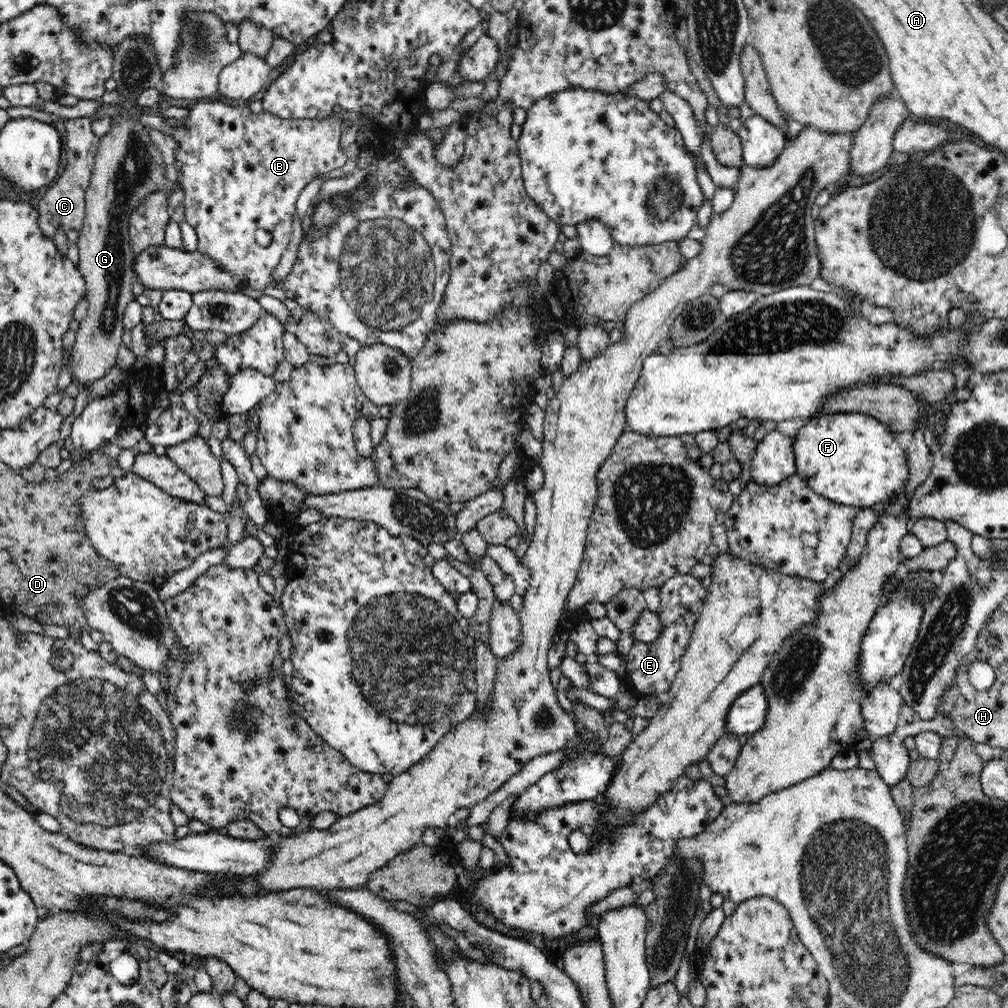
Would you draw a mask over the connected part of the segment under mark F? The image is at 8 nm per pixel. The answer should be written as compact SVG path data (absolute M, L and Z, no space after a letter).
M863 413L821 414L808 419L794 438L794 451L796 451L796 474L800 475L814 492L838 504L859 509L868 508L900 494L910 480L908 454L898 443L896 433L880 420Z

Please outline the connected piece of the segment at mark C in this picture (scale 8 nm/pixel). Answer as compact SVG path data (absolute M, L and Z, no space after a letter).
M82 117L61 121L59 127L63 133L62 174L49 187L39 202L37 223L40 232L53 240L58 228L82 230L85 218L85 192L88 188L95 163L95 152L99 138L92 133L92 117Z

